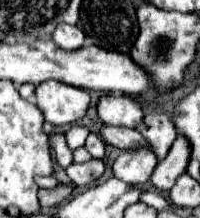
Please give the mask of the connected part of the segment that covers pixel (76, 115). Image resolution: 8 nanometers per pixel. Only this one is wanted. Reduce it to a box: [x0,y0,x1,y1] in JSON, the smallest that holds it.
[35,81,89,127]

